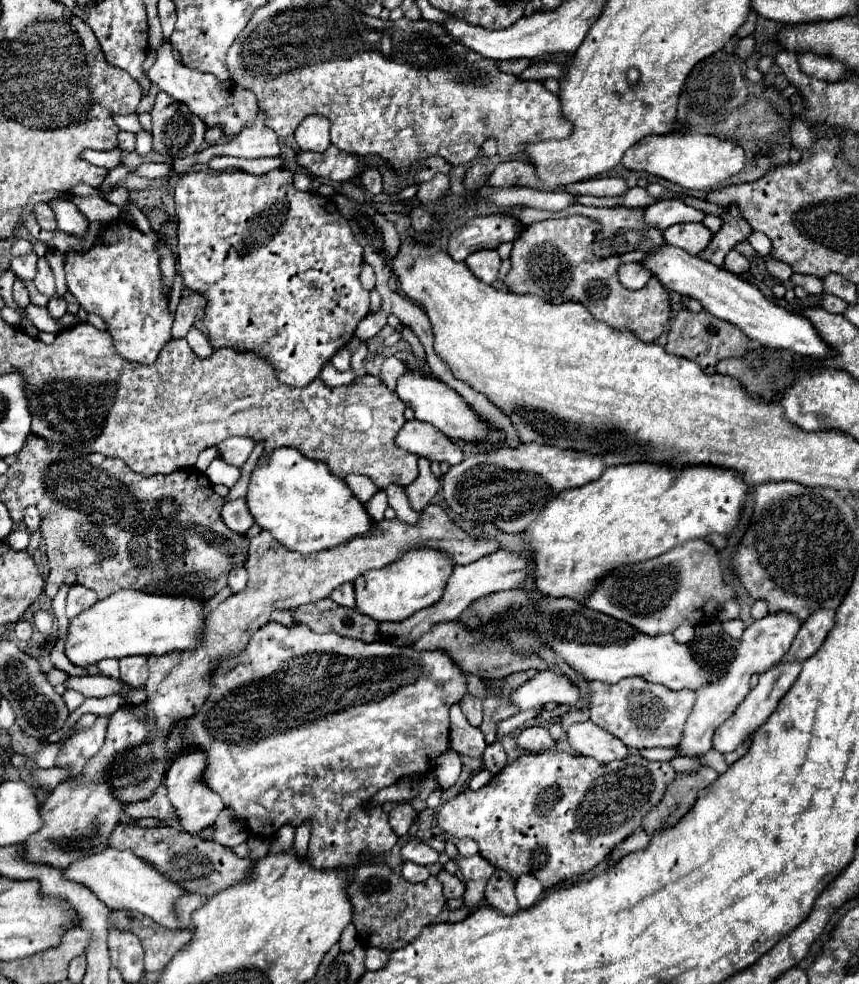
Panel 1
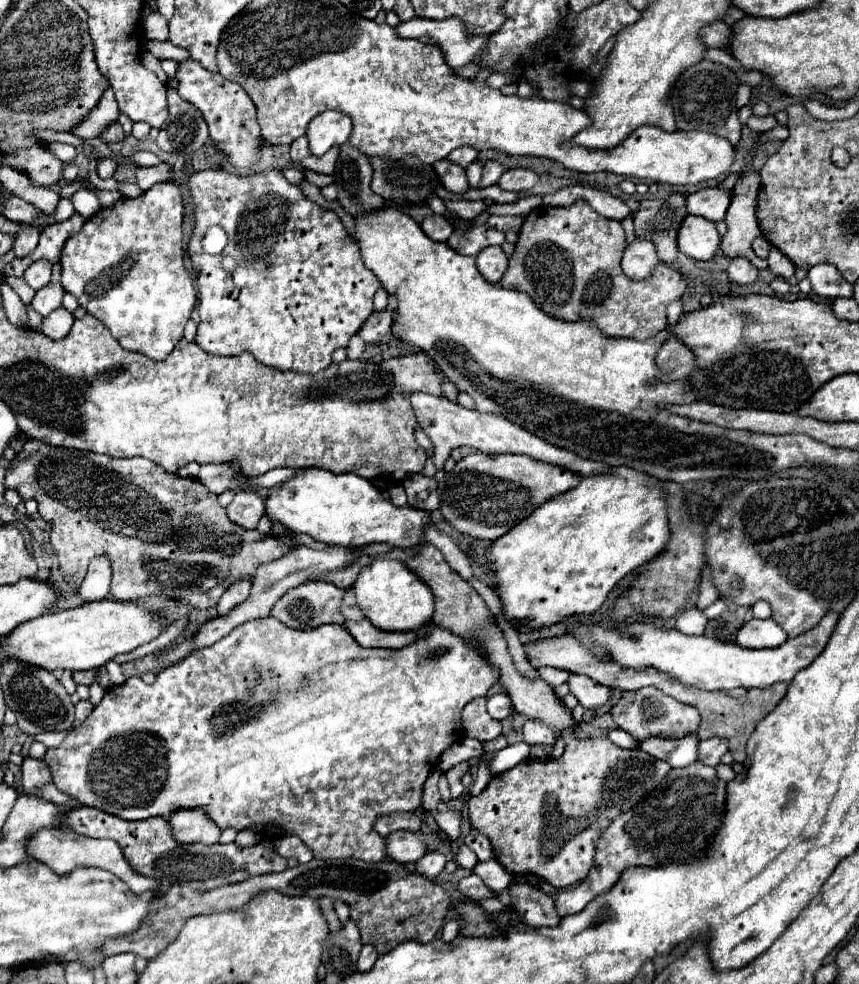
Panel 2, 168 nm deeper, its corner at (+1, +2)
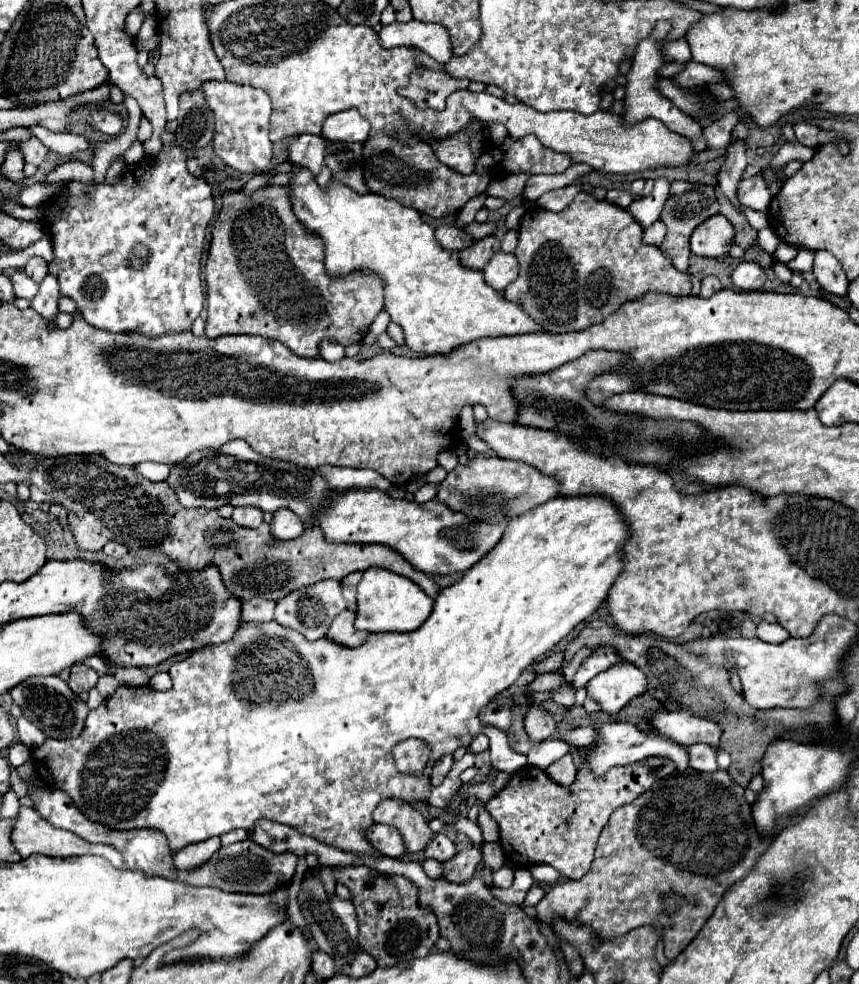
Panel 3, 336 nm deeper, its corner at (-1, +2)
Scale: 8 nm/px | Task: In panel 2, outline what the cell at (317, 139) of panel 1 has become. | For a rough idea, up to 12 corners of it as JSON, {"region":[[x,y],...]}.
{"region":[[336,111],[316,115],[306,129],[308,147],[320,157],[346,143],[352,123]]}

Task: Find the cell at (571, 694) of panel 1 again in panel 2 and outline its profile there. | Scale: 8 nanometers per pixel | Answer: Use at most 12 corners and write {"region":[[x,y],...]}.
{"region":[[570,673],[568,687],[578,703],[596,709],[610,699],[610,687]]}

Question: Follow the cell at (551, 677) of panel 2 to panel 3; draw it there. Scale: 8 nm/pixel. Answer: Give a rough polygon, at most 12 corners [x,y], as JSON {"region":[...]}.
{"region":[[584,647],[562,667],[564,677],[572,679],[590,649]]}

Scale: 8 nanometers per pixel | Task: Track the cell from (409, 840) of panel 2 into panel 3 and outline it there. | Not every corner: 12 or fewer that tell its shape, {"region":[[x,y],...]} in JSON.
{"region":[[372,825],[366,839],[382,855],[406,855],[400,833]]}

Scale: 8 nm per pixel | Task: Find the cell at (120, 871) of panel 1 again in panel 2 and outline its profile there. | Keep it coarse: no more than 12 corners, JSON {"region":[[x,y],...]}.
{"region":[[38,829],[28,853],[56,875],[98,867],[134,893],[160,891],[136,873],[116,841]]}

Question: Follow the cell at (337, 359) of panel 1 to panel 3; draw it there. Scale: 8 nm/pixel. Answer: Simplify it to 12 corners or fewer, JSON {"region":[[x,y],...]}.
{"region":[[334,339],[320,343],[320,357],[326,361],[344,359],[344,347]]}

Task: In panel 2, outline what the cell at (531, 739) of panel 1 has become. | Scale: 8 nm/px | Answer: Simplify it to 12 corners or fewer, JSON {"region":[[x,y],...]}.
{"region":[[536,719],[524,723],[528,745],[552,747],[556,731]]}

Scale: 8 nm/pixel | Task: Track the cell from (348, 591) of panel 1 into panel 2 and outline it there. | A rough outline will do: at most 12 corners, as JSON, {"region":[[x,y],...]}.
{"region":[[326,581],[280,597],[270,615],[292,629],[340,623],[346,589]]}

